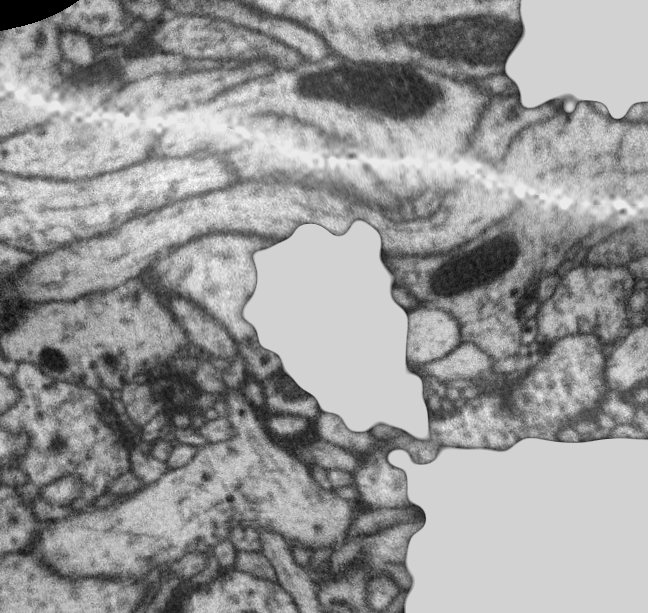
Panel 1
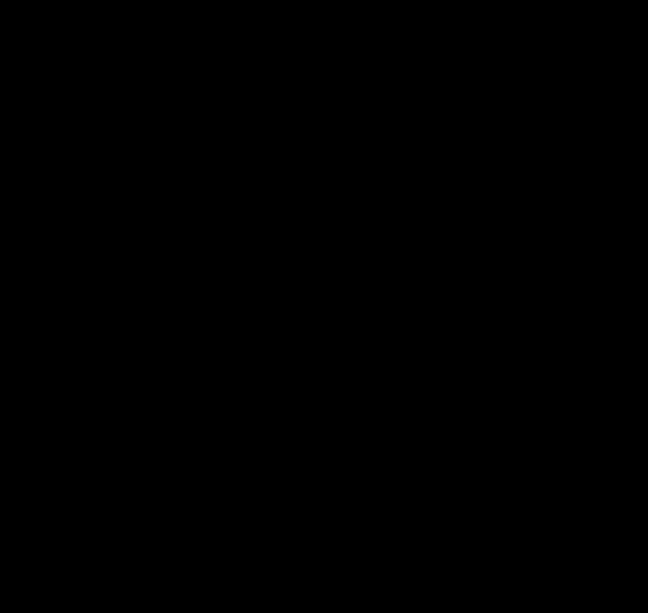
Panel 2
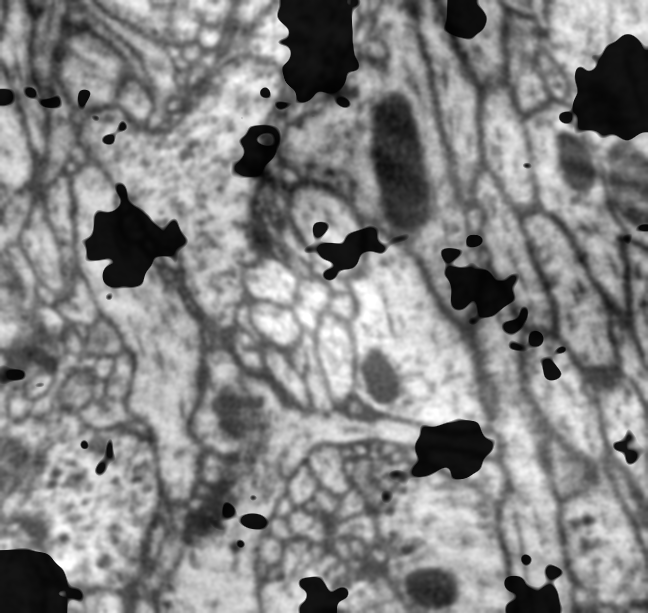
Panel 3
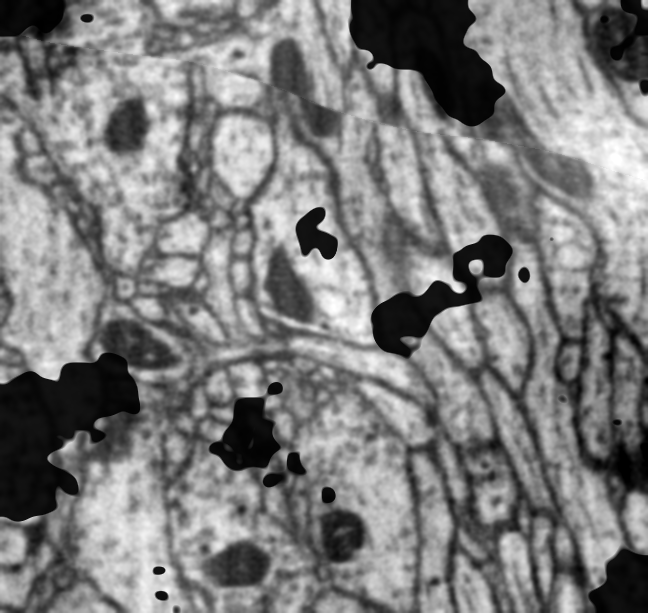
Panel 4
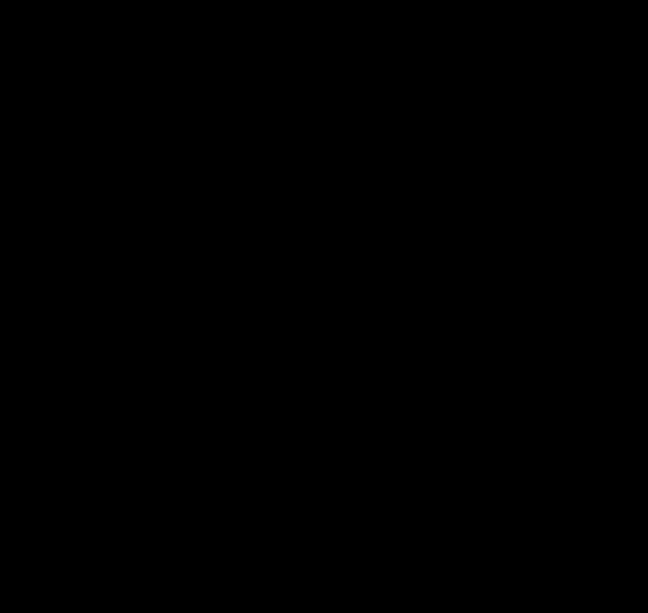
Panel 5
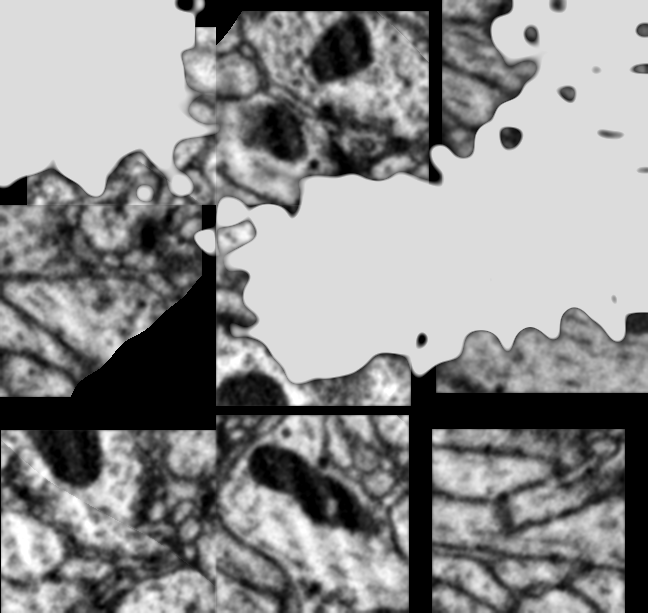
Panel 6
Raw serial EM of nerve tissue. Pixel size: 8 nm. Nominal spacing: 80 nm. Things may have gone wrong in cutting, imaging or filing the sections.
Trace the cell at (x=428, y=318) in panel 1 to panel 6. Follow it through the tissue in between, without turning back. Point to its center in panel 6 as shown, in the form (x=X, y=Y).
(x=19, y=547)

